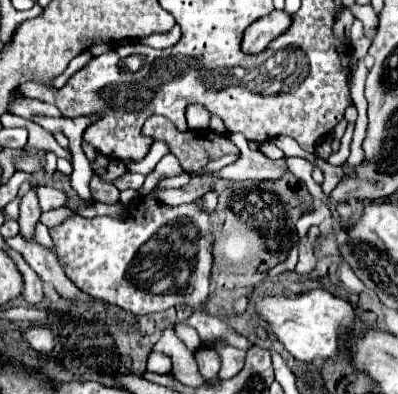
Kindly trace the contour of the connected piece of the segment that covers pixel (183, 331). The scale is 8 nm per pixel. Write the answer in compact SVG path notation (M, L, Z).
M180 323L175 325L174 330L176 335L185 342L187 348L193 353L197 347L200 347L201 340L194 328Z

